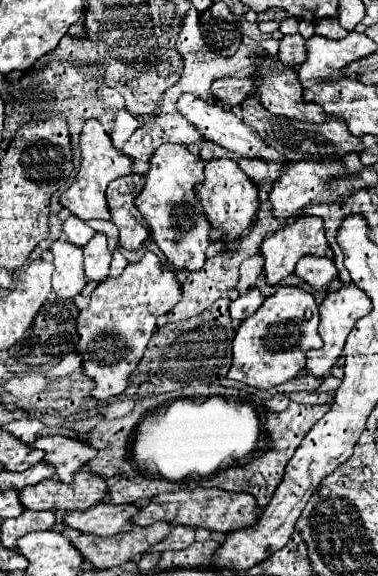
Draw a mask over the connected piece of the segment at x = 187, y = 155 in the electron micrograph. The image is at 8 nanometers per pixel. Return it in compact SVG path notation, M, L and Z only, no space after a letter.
M161 145L161 149L153 153L149 161L149 171L143 175L145 185L135 197L135 207L145 217L153 241L175 269L199 271L207 259L205 251L211 243L211 225L207 223L195 191L195 185L203 181L203 165L205 161L191 153L187 145Z

